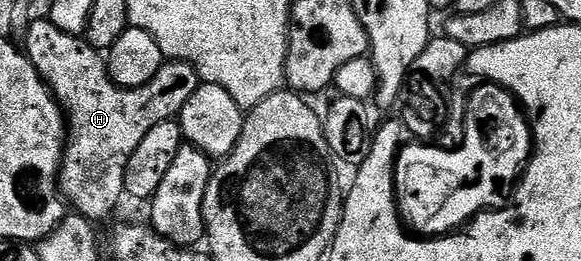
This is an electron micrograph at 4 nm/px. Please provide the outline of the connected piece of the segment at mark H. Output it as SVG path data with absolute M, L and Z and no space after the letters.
M48 19L33 21L29 30L25 33L25 45L23 52L29 61L39 71L39 75L45 80L45 85L56 97L64 116L67 118L68 133L67 144L61 159L61 172L59 174L59 188L64 200L70 206L73 205L78 214L88 217L94 223L100 223L104 217L113 213L113 208L120 203L125 192L125 168L135 155L135 147L143 143L143 135L151 131L164 121L172 121L180 114L181 109L195 95L199 78L194 69L185 61L166 60L160 71L147 83L138 89L123 89L109 78L109 67L106 58L96 49L92 49L81 37L67 35L67 31L59 31L55 23Z

